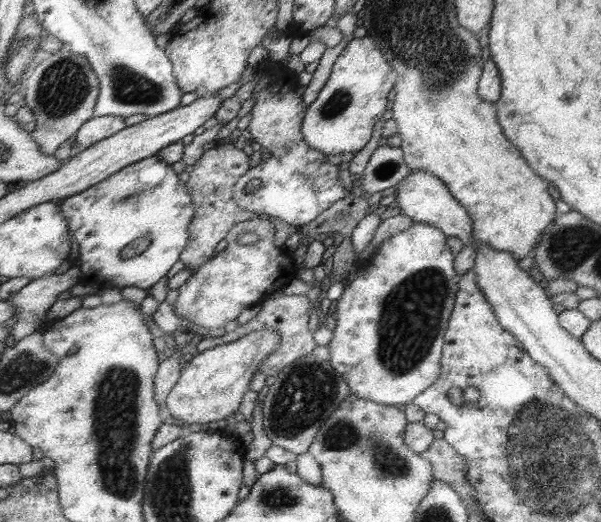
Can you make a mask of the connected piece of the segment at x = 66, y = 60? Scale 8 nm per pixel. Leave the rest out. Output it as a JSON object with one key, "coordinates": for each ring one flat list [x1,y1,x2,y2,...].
{"coordinates":[[67,46,50,54,32,70,22,89,26,95,25,104,32,107,38,119,33,135,48,156,53,156,68,138,78,132,78,128,95,116,100,94,99,77,94,68,84,55,72,53]]}

